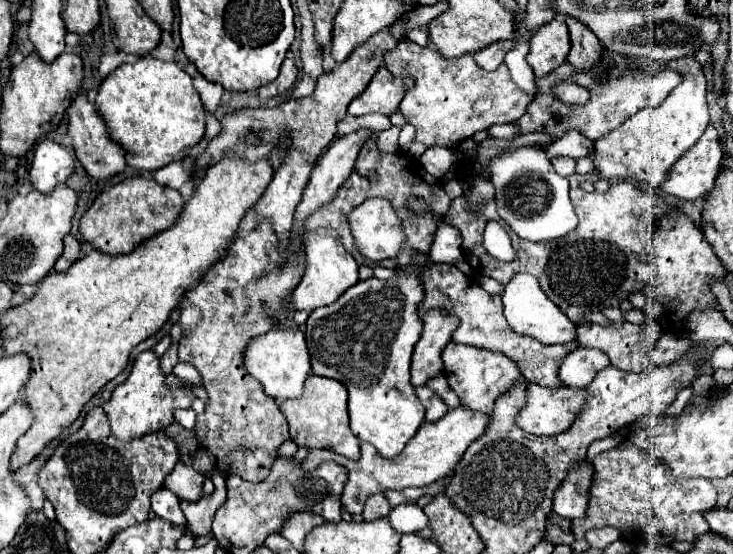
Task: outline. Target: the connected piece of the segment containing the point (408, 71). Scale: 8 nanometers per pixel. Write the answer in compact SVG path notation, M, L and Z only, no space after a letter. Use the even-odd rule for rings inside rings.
M402 39L394 51L384 55L384 65L394 77L414 81L400 103L400 113L416 127L416 141L426 147L446 147L496 123L514 123L526 113L528 103L534 99L512 83L506 65L490 73L480 69L470 53L446 59L434 47L420 47Z

